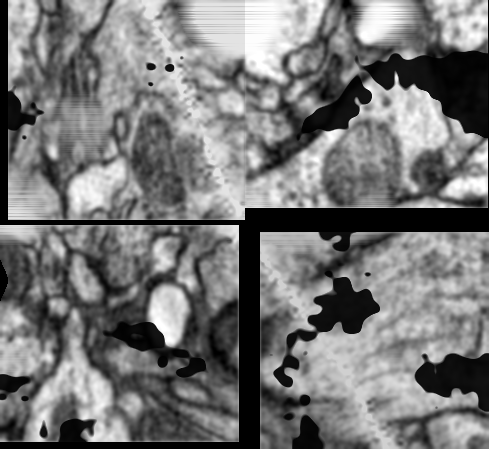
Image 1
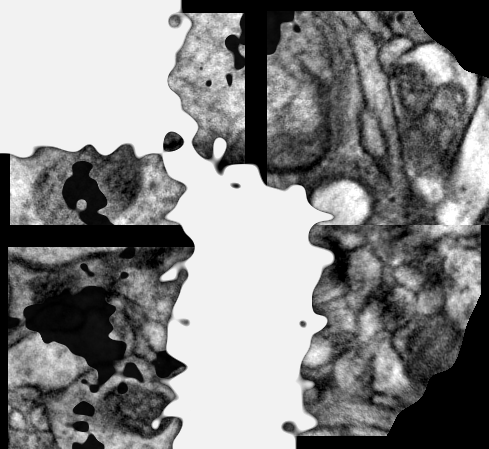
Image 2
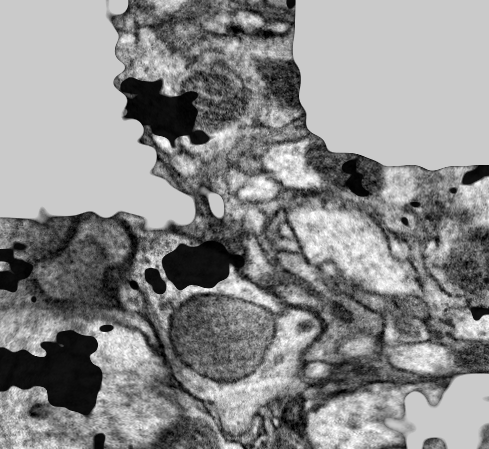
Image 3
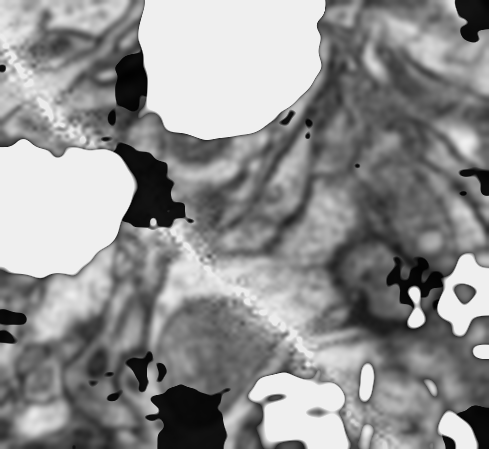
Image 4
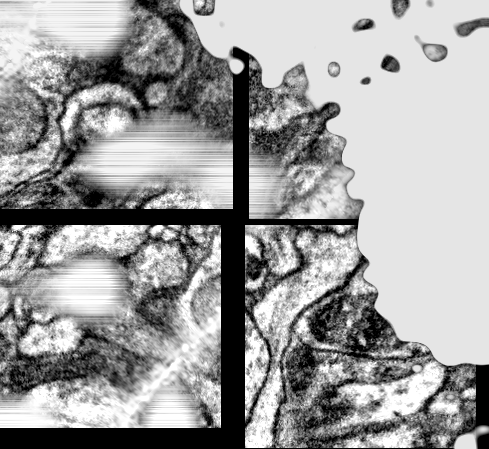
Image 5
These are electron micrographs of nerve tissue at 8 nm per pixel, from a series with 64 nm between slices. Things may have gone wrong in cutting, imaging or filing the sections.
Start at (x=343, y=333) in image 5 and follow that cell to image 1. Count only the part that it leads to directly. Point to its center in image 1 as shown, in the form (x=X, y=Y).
(x=123, y=61)

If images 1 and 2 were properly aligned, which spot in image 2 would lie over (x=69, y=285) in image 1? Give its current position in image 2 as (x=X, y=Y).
(x=384, y=287)

